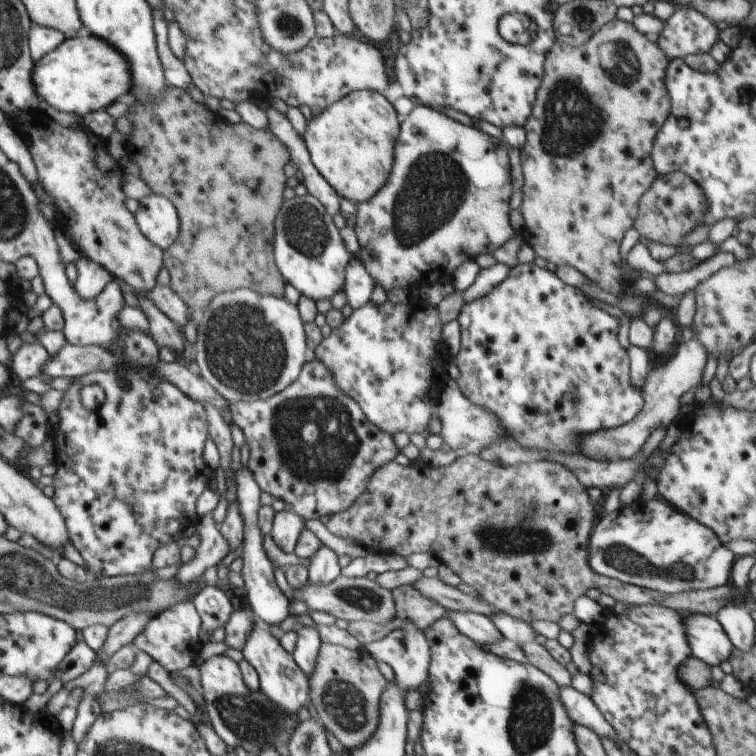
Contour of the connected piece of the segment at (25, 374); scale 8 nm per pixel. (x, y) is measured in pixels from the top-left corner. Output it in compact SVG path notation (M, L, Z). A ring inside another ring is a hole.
M39 342L24 343L12 356L12 370L20 382L40 375L49 354Z

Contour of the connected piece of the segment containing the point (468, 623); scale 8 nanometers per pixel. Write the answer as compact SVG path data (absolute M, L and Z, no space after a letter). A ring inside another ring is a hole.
M446 609L446 618L454 624L458 632L468 636L470 640L479 645L492 644L502 640L500 630L494 626L490 617L476 614L476 612L455 612Z

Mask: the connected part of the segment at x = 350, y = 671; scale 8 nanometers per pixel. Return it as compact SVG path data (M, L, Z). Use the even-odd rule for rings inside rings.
M321 643L314 672L308 676L308 682L309 703L314 707L316 719L348 752L364 746L378 728L379 701L389 684L380 674L374 658L360 646L348 649Z

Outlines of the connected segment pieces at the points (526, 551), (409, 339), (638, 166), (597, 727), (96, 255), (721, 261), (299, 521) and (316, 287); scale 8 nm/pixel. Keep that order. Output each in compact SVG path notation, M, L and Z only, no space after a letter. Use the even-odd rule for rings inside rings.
M470 454L458 457L449 466L434 467L421 461L408 466L392 461L380 466L368 480L366 490L346 510L330 516L327 528L330 534L354 539L366 550L404 557L432 552L461 580L466 580L466 572L470 572L470 584L484 602L529 625L538 620L558 624L562 616L573 614L576 600L590 589L599 589L623 604L660 604L681 613L707 616L715 616L720 608L733 603L733 586L730 583L714 589L668 595L594 573L587 557L598 506L592 504L578 478L558 462L538 460L530 464L500 466ZM446 522L450 526L450 534L444 532ZM512 580L514 584L522 584L522 588L512 592L508 588Z
M372 300L366 302L365 306L361 308L356 308L356 310L352 311L352 314L338 326L338 328L332 329L330 336L327 338L322 338L322 342L314 348L314 351L310 353L310 357L320 360L326 368L328 368L328 372L332 374L332 378L334 378L334 382L336 382L336 386L338 386L338 390L340 392L344 392L344 396L350 396L360 408L362 408L362 412L364 412L364 416L376 426L376 428L380 428L382 432L388 432L390 436L394 436L399 432L406 432L408 436L412 436L412 434L422 434L428 424L430 419L432 418L433 412L436 411L437 401L440 397L440 390L446 386L446 382L448 382L448 372L447 372L447 364L450 358L450 354L445 346L445 343L442 339L442 320L440 320L440 314L436 307L426 306L423 310L416 310L413 312L413 308L408 304L402 304L400 302L394 304L390 300L386 300L382 306L376 306Z
M617 18L597 30L582 46L573 47L556 40L545 58L542 84L536 92L537 99L533 106L533 113L524 126L526 143L522 146L520 156L524 187L517 195L515 202L524 218L524 227L521 232L523 241L534 250L539 262L552 262L556 267L572 266L605 292L619 296L630 290L628 282L622 278L621 270L626 264L621 260L619 247L626 232L634 227L634 220L639 214L639 199L651 188L657 178L650 150L656 134L671 113L671 98L665 85L665 74L671 60L653 37L641 33L632 21L622 21Z
M560 687L560 700L574 724L586 726L600 738L610 738L620 750L628 752L626 742L620 740L618 732L609 724L591 698L573 687Z
M42 109L31 111L32 113L24 110L19 113L8 114L6 115L5 121L24 138L28 151L30 151L30 154L32 155L32 160L34 160L34 164L36 164L39 183L42 184L42 188L50 194L50 197L52 197L52 200L54 201L54 206L57 208L55 223L56 230L67 235L71 241L78 246L77 250L80 252L81 256L87 257L89 260L100 264L100 266L105 270L108 270L112 276L119 278L122 282L130 285L134 292L152 290L152 288L154 288L154 284L157 282L158 272L163 268L163 251L158 249L158 246L152 244L152 242L142 234L138 228L138 224L136 223L135 216L131 214L128 211L128 208L124 205L125 196L124 192L122 192L122 174L124 172L117 163L118 161L114 160L114 158L107 153L106 141L95 136L92 131L87 128L62 126L56 121L50 119L48 115L44 114Z
M730 252L717 253L702 261L698 266L686 272L674 272L672 274L663 273L658 276L647 274L643 272L643 276L647 276L650 280L654 281L657 290L662 290L668 296L683 296L688 290L695 290L696 286L701 281L710 278L720 268L728 268L737 262L736 256Z
M283 510L273 517L272 540L286 554L294 553L296 542L304 528L306 528L306 522L300 515Z
M308 193L285 200L278 208L273 227L273 260L285 283L314 301L331 300L334 294L345 290L346 266L354 256L346 250L333 217L316 198Z

